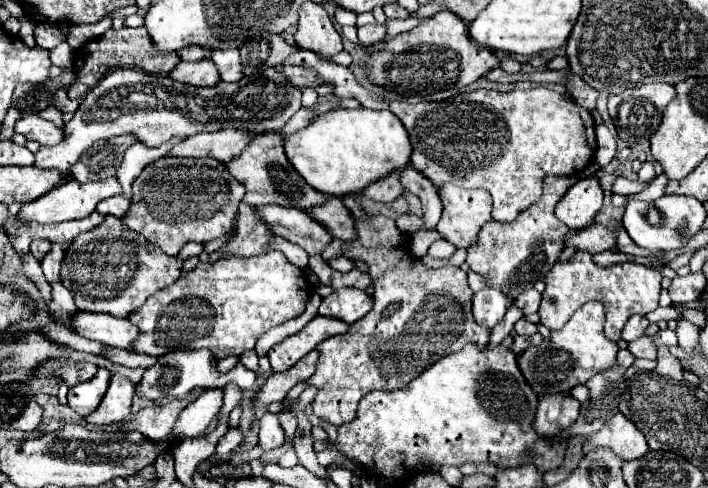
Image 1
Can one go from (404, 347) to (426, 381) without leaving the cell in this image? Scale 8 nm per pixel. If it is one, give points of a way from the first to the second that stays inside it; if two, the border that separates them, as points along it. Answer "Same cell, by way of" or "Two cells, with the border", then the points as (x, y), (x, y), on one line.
Two cells, with the border (385, 390), (393, 391), (407, 387), (409, 382), (417, 378), (423, 370), (434, 365), (437, 360), (455, 352)

